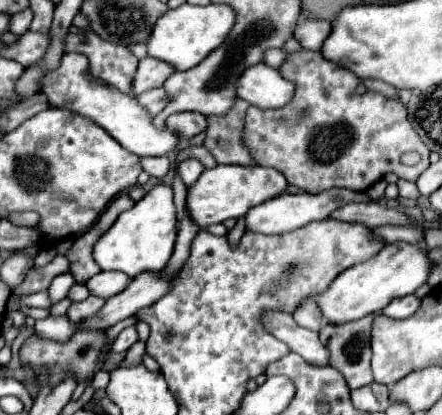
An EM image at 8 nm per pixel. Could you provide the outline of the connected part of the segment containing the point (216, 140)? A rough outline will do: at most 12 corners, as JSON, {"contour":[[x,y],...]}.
{"contour":[[249,103],[209,115],[205,147],[217,163],[253,165],[241,143]]}

